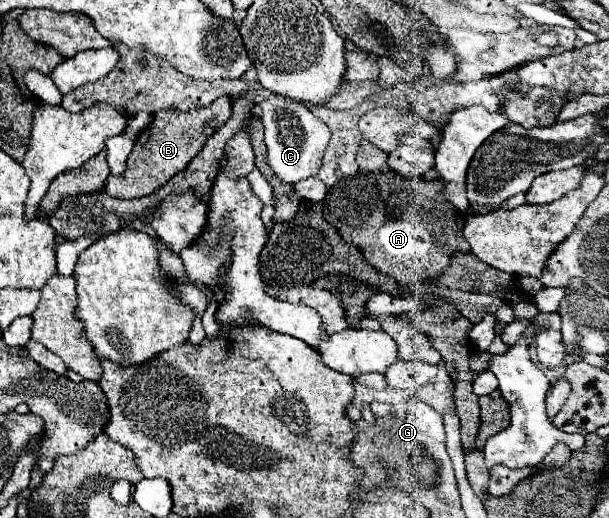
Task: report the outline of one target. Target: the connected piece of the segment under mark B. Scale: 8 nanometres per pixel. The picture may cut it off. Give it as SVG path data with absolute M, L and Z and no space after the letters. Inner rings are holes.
M219 98L207 108L195 108L189 112L181 110L161 110L153 116L153 124L143 130L127 158L127 168L119 176L109 176L105 190L113 198L143 198L147 194L153 194L153 190L159 190L163 184L167 184L177 172L185 170L187 164L199 154L199 150L205 146L207 138L217 132L221 124L225 124L231 116L231 98ZM211 120L217 122L217 126L211 126Z

